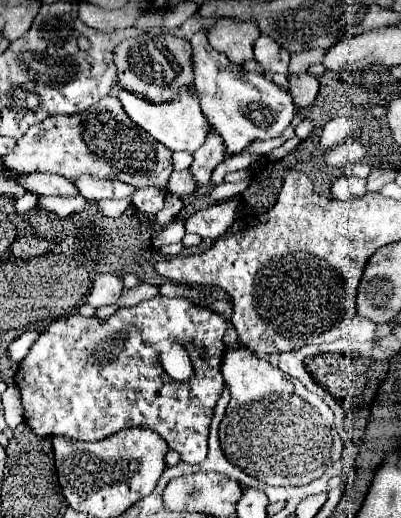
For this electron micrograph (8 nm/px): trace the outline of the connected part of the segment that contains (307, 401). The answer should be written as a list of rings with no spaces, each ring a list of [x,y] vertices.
[[[246,347],[226,353],[222,361],[222,375],[232,393],[228,413],[220,423],[220,443],[230,463],[244,467],[246,473],[250,473],[252,477],[268,485],[288,487],[288,485],[310,483],[318,479],[336,461],[340,461],[342,441],[334,427],[334,413],[318,395],[316,395],[316,403],[312,403],[312,391],[308,391],[298,379],[272,367],[266,359],[258,359]]]

